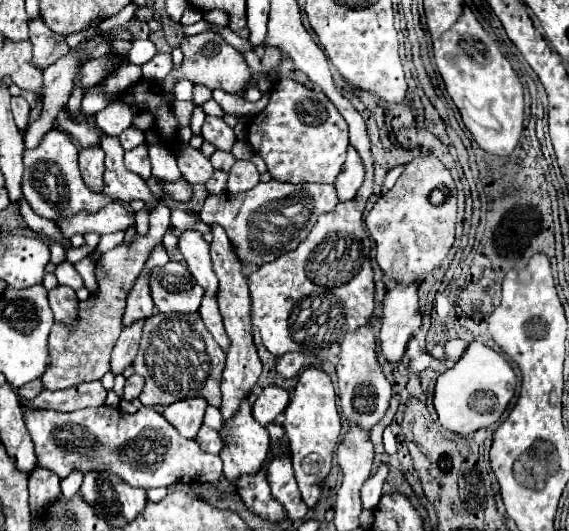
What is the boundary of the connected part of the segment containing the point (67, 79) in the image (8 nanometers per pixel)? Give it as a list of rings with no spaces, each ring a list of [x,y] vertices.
[[[67,54],[49,68],[45,68],[45,98],[43,98],[43,112],[37,122],[33,122],[25,134],[25,146],[33,148],[41,140],[41,136],[53,128],[53,118],[59,114],[59,108],[69,100],[71,86],[73,86],[73,72],[79,58],[75,54]]]

